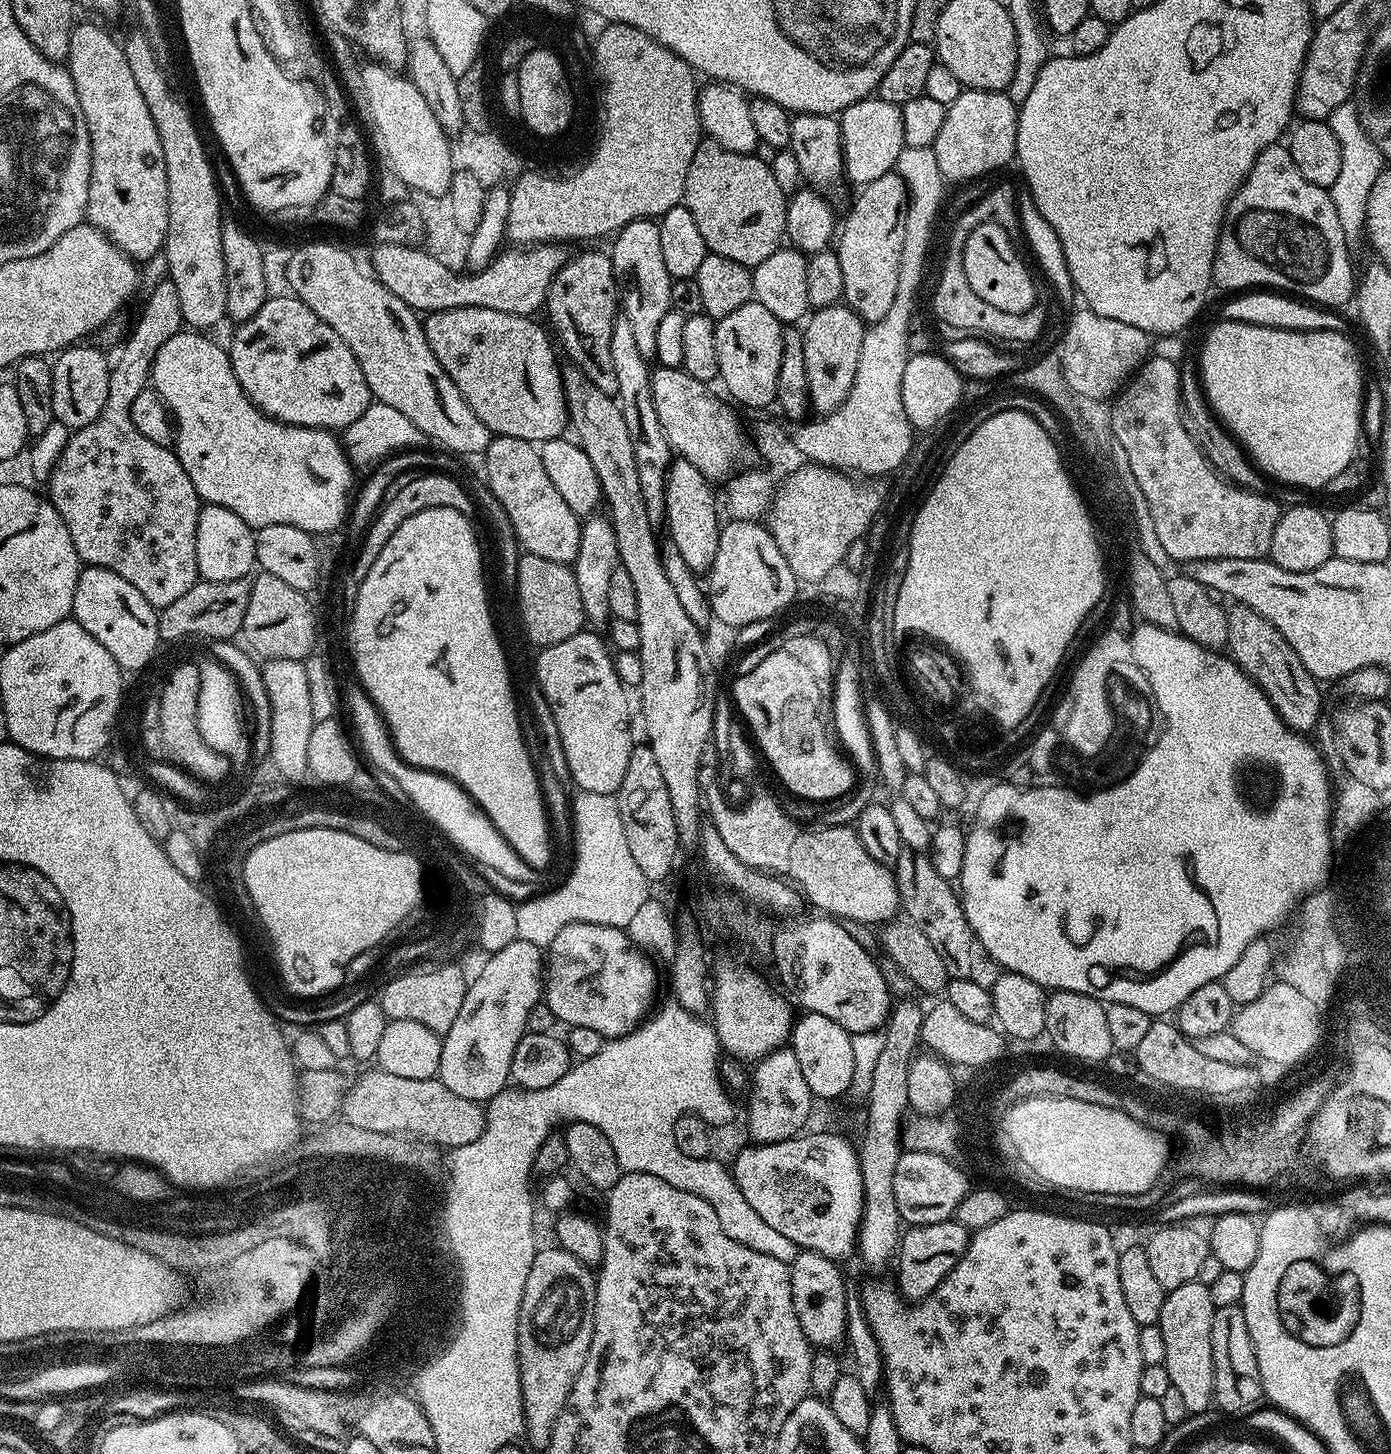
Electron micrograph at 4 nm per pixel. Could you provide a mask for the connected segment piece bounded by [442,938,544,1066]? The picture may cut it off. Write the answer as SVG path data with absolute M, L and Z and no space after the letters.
M512 938L498 952L491 953L488 962L483 966L478 976L469 983L466 998L454 1018L450 1030L443 1035L442 1040L448 1044L446 1060L450 1064L464 1062L470 1064L470 1050L478 1050L480 1046L492 1046L494 1038L482 1038L486 1032L496 1030L527 1031L529 1014L541 1001L544 981L543 949L528 940Z

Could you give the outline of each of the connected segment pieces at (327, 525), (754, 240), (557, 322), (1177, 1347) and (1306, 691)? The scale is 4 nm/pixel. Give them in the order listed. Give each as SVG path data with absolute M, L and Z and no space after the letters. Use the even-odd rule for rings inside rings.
M181 330L174 338L166 338L154 358L150 377L151 387L164 399L174 417L174 451L186 474L190 474L190 482L194 482L201 501L234 510L253 530L281 524L298 526L298 530L313 534L335 533L348 512L354 473L341 437L327 428L284 424L267 416L242 390L227 351L208 336L211 335L200 330Z
M715 142L701 143L686 174L682 201L690 214L694 214L694 222L698 222L698 230L702 230L702 238L709 253L749 266L758 265L764 259L770 258L781 247L788 231L789 197L784 196L784 188L780 185L781 177L771 172L767 159L759 160L758 157L756 154L726 150Z
M607 251L584 252L555 269L548 291L546 313L556 327L555 337L568 351L571 363L609 394L618 389L618 374L614 366L614 354L610 352L614 326L618 319L618 281Z
M1195 1279L1186 1282L1186 1286L1178 1286L1173 1292L1164 1297L1162 1314L1160 1315L1160 1329L1162 1339L1166 1341L1166 1358L1163 1364L1166 1366L1166 1374L1170 1374L1172 1388L1178 1390L1182 1403L1190 1414L1204 1412L1214 1404L1214 1350L1212 1349L1212 1327L1214 1326L1214 1314L1216 1313L1214 1302L1210 1298L1210 1290L1207 1284L1199 1284Z
M1233 603L1228 613L1227 651L1246 675L1266 694L1274 710L1282 718L1287 728L1294 732L1308 734L1322 719L1320 713L1320 688L1316 685L1316 676L1302 666L1298 654L1278 634L1278 630L1262 614L1250 610L1250 606ZM1232 607L1232 608L1231 608ZM1232 651L1232 652L1231 652Z

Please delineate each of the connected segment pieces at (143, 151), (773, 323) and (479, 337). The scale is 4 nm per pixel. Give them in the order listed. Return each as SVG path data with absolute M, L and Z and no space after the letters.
M96 24L75 25L72 37L70 38L70 50L66 67L74 86L78 90L78 102L80 103L79 115L82 117L82 124L87 129L92 143L92 164L88 173L89 182L89 202L86 220L92 227L104 233L112 243L119 245L128 256L138 262L148 260L152 255L159 253L164 246L164 236L168 233L168 191L166 190L166 162L162 158L162 142L158 138L158 130L154 126L154 118L150 118L150 110L146 108L146 98L142 98L141 91L138 90L137 83L134 82L134 73L130 71L130 62L126 62L124 45L119 39L115 40L104 28L99 28Z
M749 302L716 320L714 342L718 350L719 379L728 392L748 408L764 408L776 399L778 368L782 366L785 325L766 306Z
M447 308L441 312L429 312L423 317L422 323L424 333L434 350L436 357L442 362L442 366L450 374L450 378L458 386L460 393L464 395L468 404L482 418L482 422L496 436L509 436L510 438L524 439L531 442L543 442L555 440L565 435L564 427L570 424L570 413L568 410L568 398L564 394L564 377L562 375L562 364L556 361L556 352L552 349L554 340L544 333L544 328L531 316L519 316L518 314L506 314L502 310L490 310L489 308Z

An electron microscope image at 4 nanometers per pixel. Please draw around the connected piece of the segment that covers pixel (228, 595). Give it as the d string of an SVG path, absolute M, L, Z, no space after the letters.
M201 579L178 602L170 602L159 613L160 639L180 640L183 636L209 636L209 641L232 640L241 635L246 618L246 606L250 606L252 580L231 580L230 582L210 582Z

